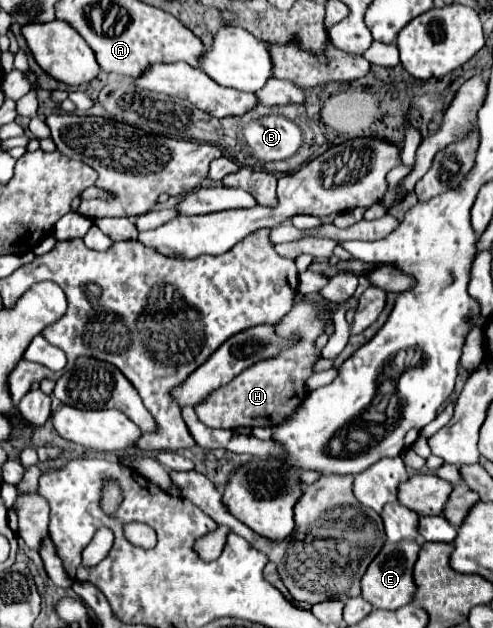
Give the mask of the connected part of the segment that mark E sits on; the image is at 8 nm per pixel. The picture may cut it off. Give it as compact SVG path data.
M400 541L400 543L386 543L378 557L370 563L366 575L362 577L362 597L374 609L398 609L414 601L416 583L412 577L412 569L418 557L420 545L416 541Z

